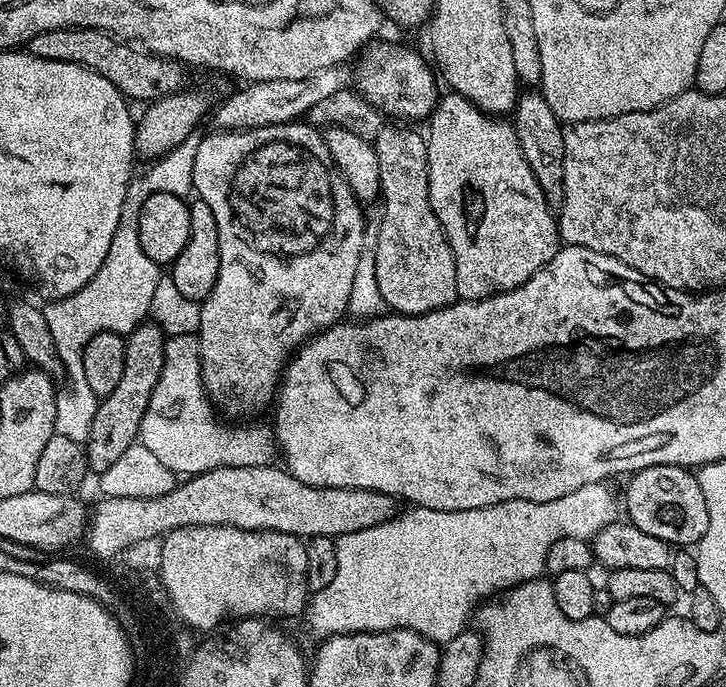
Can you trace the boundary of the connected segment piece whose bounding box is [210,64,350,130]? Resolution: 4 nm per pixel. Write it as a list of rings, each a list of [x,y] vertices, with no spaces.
[[[344,64],[326,66],[322,70],[314,70],[314,74],[306,74],[306,78],[286,78],[285,80],[271,80],[270,82],[251,82],[240,86],[237,92],[232,92],[220,105],[215,105],[210,120],[213,120],[215,127],[220,130],[239,130],[242,128],[261,128],[262,126],[274,126],[275,124],[291,124],[299,121],[318,102],[330,98],[330,94],[338,94],[343,88],[349,87],[350,72]]]

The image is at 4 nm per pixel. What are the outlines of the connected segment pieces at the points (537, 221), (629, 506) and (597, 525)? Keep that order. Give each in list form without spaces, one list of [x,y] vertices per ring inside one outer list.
[[[449,91],[448,96],[441,95],[436,102],[436,108],[427,121],[426,139],[429,158],[429,198],[430,206],[441,223],[442,230],[449,240],[450,248],[454,254],[454,265],[457,267],[457,294],[460,300],[484,300],[487,296],[496,296],[499,292],[509,292],[518,286],[522,286],[535,272],[542,270],[554,258],[554,254],[560,251],[562,241],[560,239],[560,225],[555,211],[546,202],[546,194],[542,194],[542,186],[538,186],[538,178],[534,178],[534,170],[526,163],[522,154],[522,146],[518,146],[518,134],[507,119],[496,114],[489,114],[465,96],[459,96],[457,92]]]
[[[676,464],[650,466],[627,477],[628,489],[622,496],[622,508],[628,511],[627,523],[654,538],[662,538],[673,546],[695,546],[710,526],[710,514],[702,486],[698,486],[696,472],[679,468]]]
[[[607,483],[591,484],[582,486],[579,490],[574,490],[574,494],[566,494],[562,498],[554,498],[554,502],[526,502],[525,500],[507,500],[498,502],[494,506],[485,508],[475,508],[474,510],[430,510],[429,508],[409,507],[409,512],[401,511],[392,519],[382,522],[378,526],[370,526],[366,530],[354,530],[354,534],[342,534],[335,537],[336,549],[338,550],[338,570],[334,574],[330,586],[326,590],[315,593],[311,597],[310,607],[307,609],[308,628],[312,632],[317,632],[320,638],[329,636],[341,636],[342,634],[354,634],[355,632],[385,632],[395,628],[405,628],[414,630],[422,634],[427,640],[432,640],[435,644],[443,646],[450,642],[458,633],[465,631],[467,624],[473,619],[474,613],[479,609],[482,602],[495,597],[501,592],[518,586],[522,582],[539,580],[546,572],[546,554],[550,554],[550,546],[558,542],[558,538],[582,538],[591,541],[593,536],[599,534],[603,528],[617,523],[616,508],[618,512],[618,500],[612,497],[612,492],[608,489]]]

